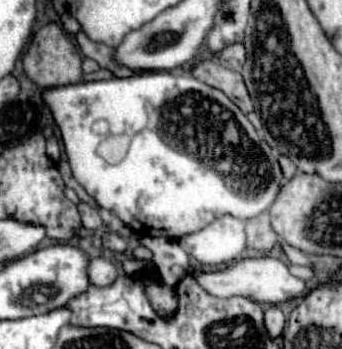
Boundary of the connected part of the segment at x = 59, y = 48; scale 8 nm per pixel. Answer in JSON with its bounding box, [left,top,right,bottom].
[22,23,84,89]

